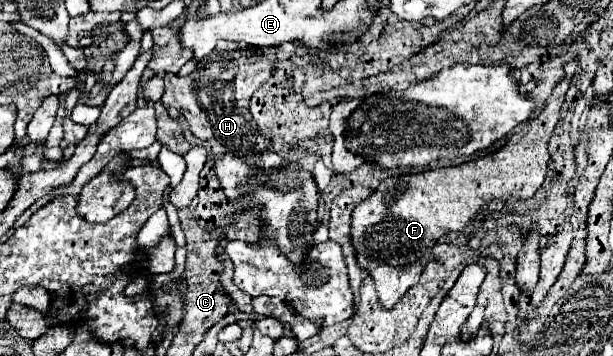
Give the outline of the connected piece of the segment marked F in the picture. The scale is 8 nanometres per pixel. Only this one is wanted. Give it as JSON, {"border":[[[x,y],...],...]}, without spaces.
{"border":[[[577,58],[563,66],[565,76],[553,88],[541,114],[529,120],[525,128],[513,134],[499,150],[461,166],[385,178],[379,188],[355,208],[351,234],[357,250],[357,262],[361,268],[369,270],[371,278],[375,280],[379,300],[385,308],[391,308],[419,280],[431,256],[431,248],[443,234],[463,230],[485,202],[495,198],[527,200],[537,192],[545,180],[547,164],[551,160],[547,144],[559,122],[563,96],[577,66]]]}

